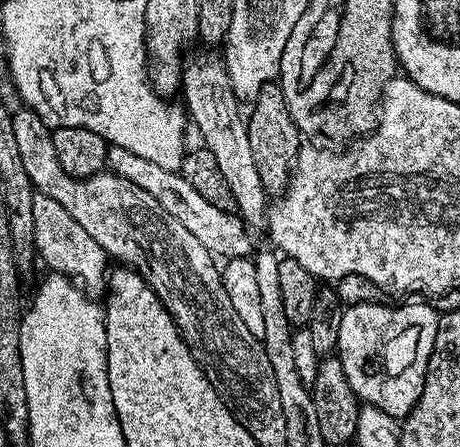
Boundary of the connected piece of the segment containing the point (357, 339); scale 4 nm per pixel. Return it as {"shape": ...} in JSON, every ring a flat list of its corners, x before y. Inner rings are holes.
{"shape":[[354,301,342,313,336,349,343,372,347,372,347,384,351,384,358,399,398,420,408,416,423,392,439,317,428,301,409,301,413,302,406,306]]}

